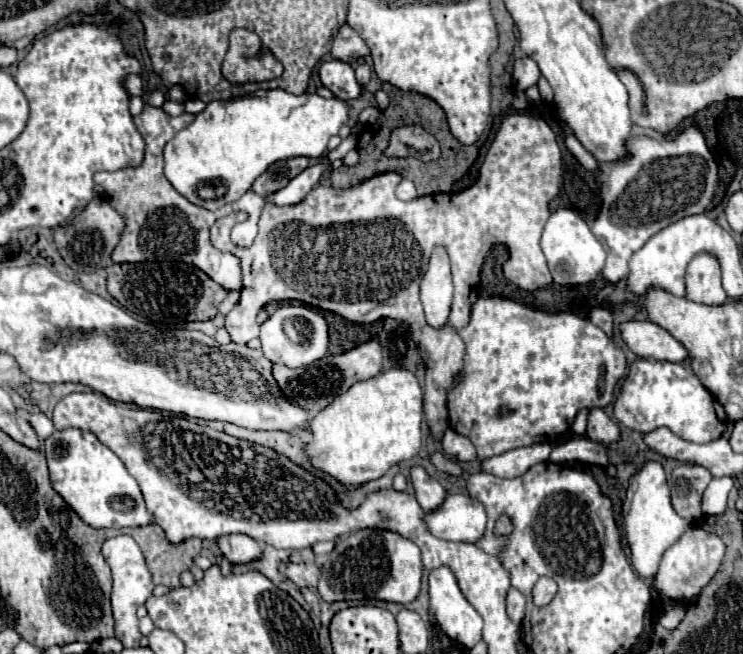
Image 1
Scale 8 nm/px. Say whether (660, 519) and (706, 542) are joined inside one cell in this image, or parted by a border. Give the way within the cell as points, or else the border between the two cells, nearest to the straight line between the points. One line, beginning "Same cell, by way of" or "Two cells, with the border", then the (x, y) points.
Two cells, with the border (652, 583), (656, 578), (656, 573), (659, 571), (663, 554), (673, 544), (676, 544), (692, 525)

